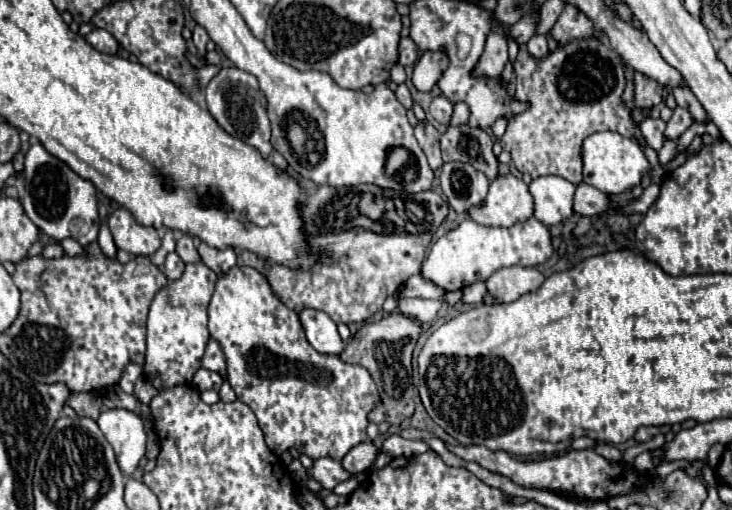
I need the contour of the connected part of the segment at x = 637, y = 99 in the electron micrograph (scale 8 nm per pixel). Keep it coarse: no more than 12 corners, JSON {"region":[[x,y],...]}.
{"region":[[633,73],[633,109],[659,105],[661,87],[643,73]]}

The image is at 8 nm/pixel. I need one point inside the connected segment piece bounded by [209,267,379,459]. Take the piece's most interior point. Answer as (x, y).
(319, 405)

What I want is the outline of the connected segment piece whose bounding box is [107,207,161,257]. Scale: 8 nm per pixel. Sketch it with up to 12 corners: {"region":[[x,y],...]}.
{"region":[[123,207],[107,225],[117,249],[149,257],[161,247],[153,227],[137,225]]}

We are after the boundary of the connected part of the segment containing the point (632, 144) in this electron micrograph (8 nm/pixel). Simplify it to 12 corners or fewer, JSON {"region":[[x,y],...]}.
{"region":[[593,133],[583,183],[609,195],[641,185],[651,169],[635,139]]}

